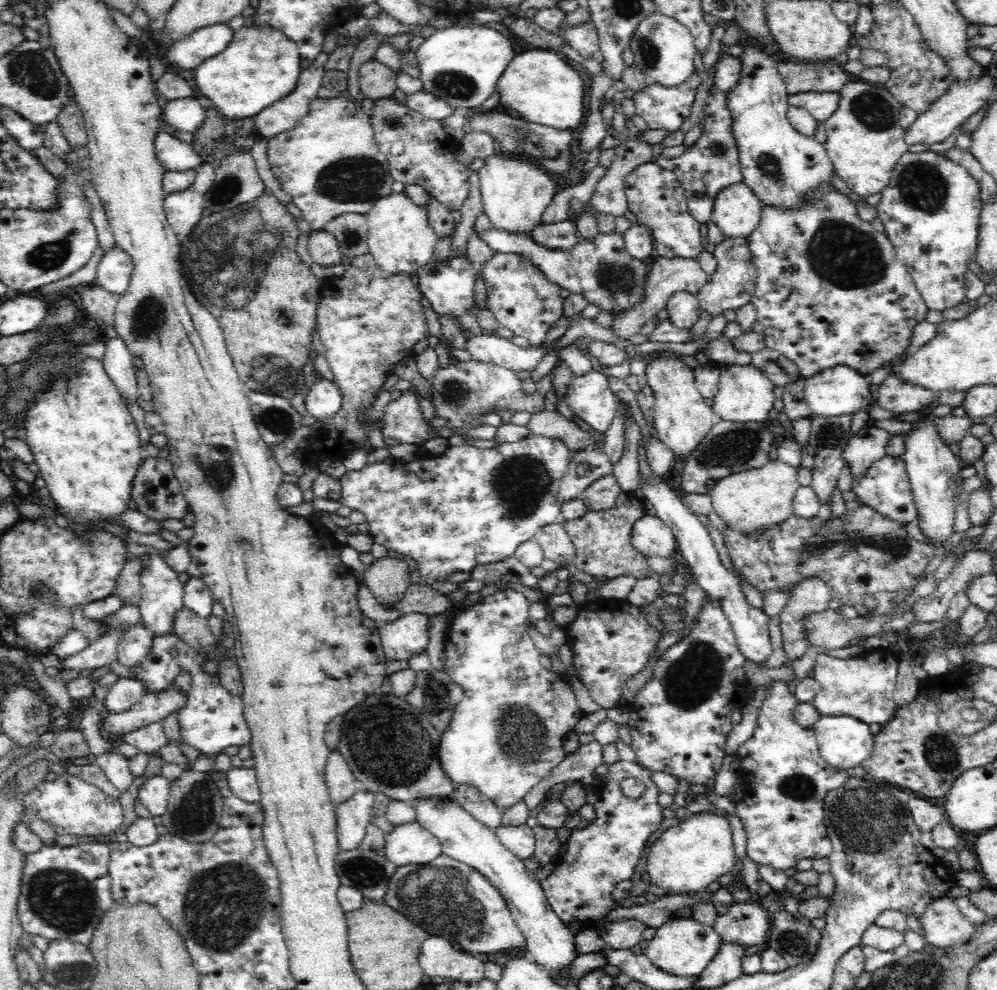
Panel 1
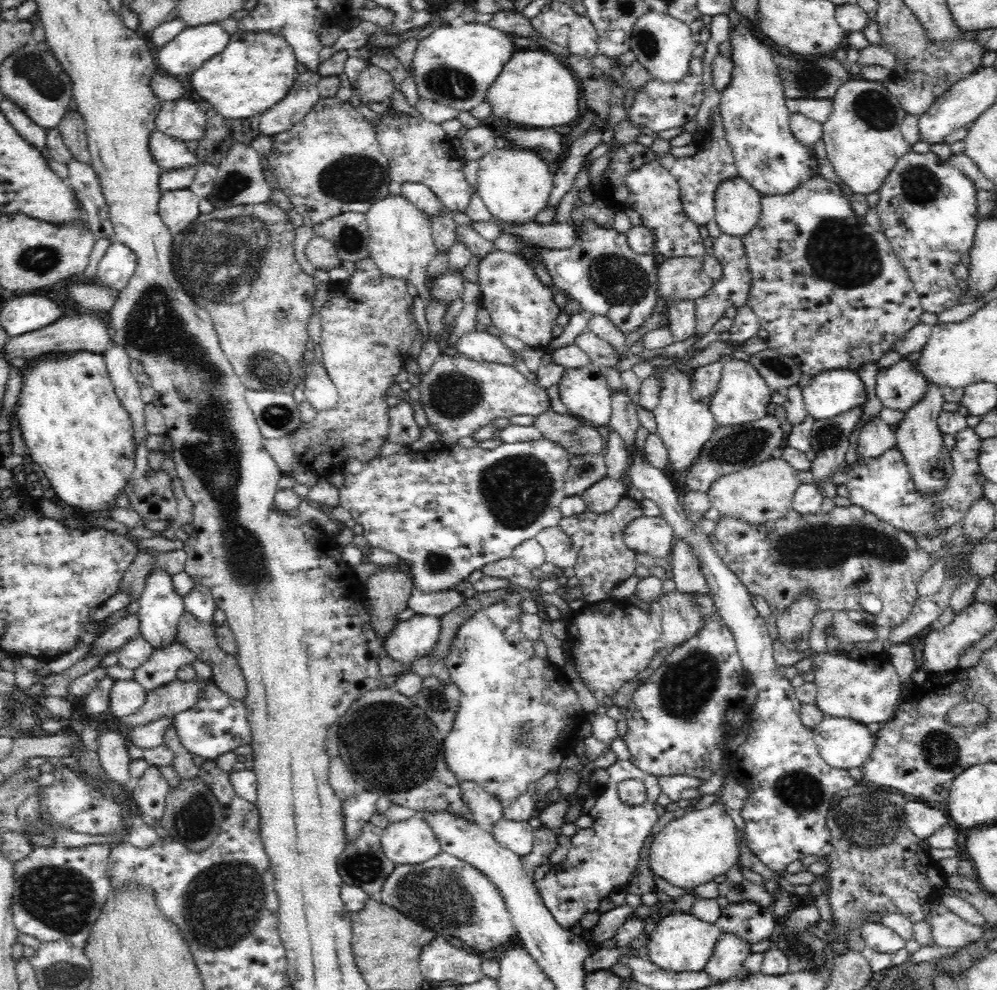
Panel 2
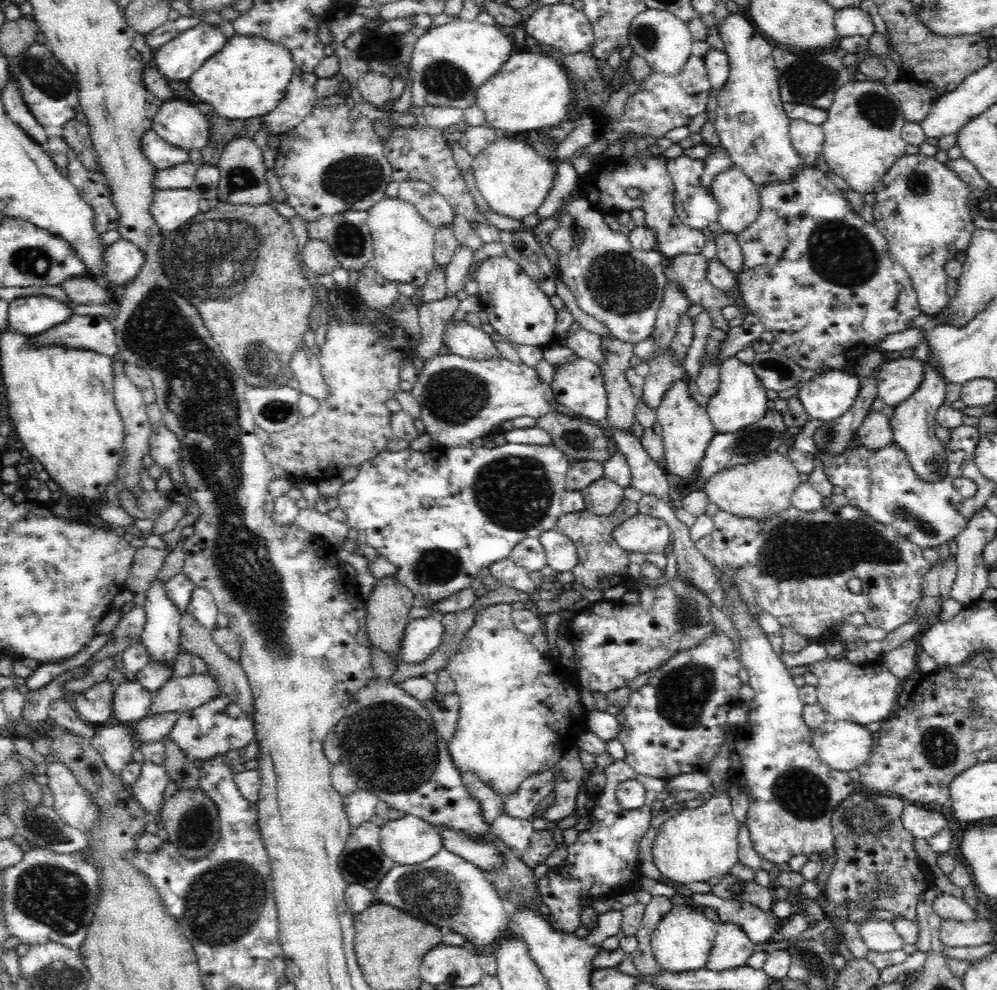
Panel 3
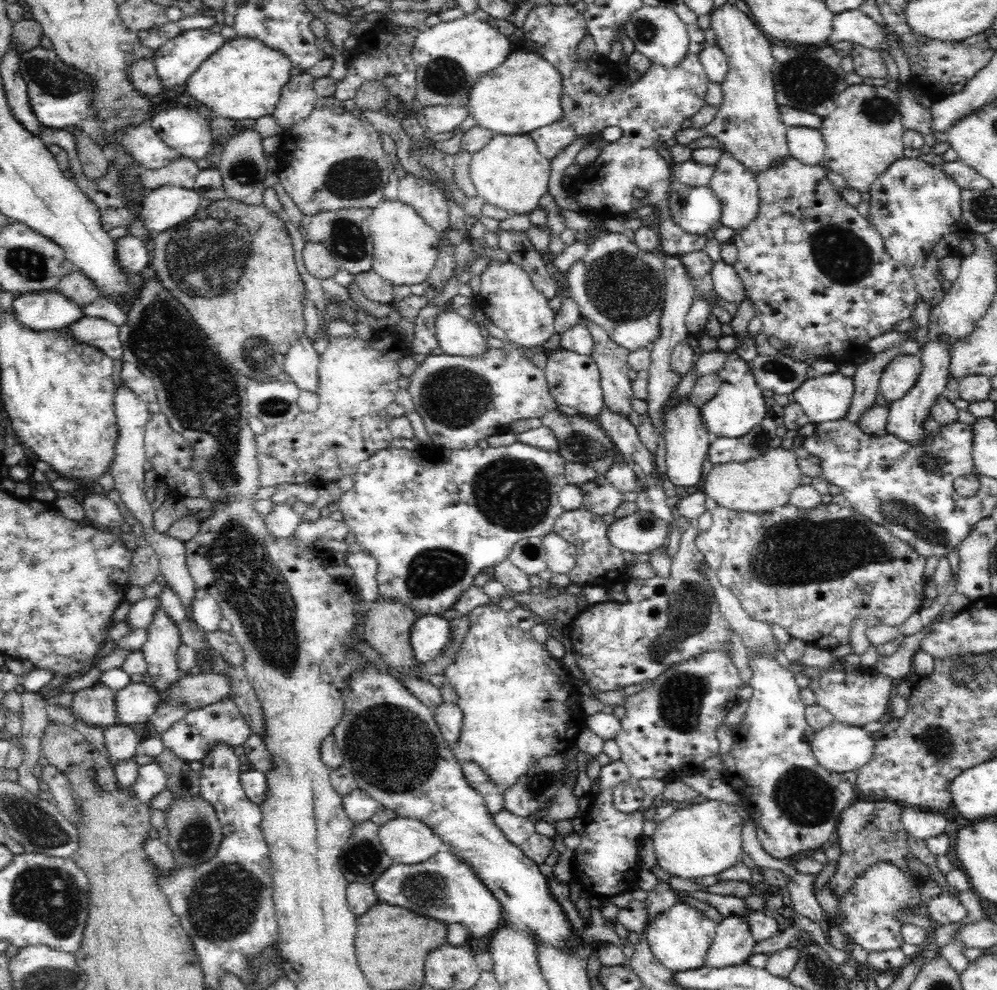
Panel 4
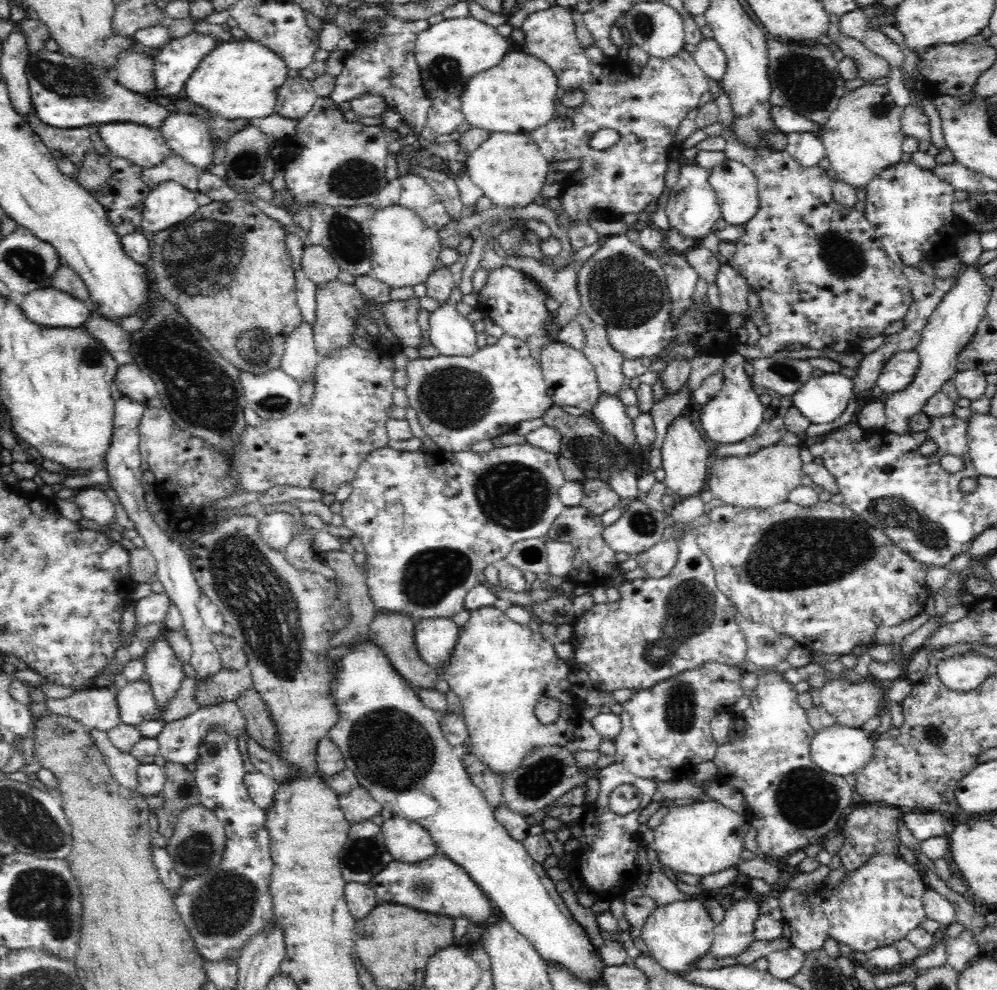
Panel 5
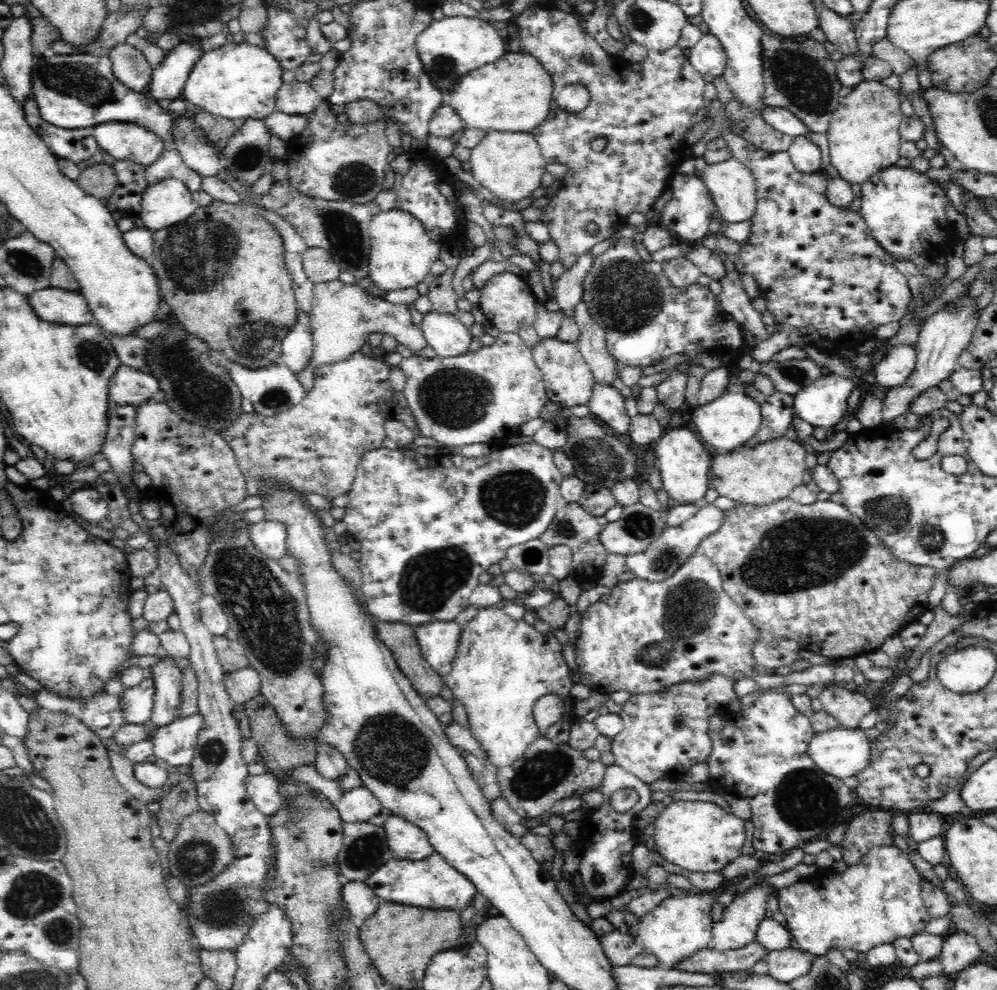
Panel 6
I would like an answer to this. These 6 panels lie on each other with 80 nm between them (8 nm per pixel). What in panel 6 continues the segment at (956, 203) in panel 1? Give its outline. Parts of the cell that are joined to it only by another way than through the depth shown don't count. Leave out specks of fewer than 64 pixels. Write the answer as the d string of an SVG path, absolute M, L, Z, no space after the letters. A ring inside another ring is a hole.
M889 166L876 174L872 174L866 182L861 184L860 215L866 221L872 235L880 246L894 258L912 260L916 254L925 254L932 258L939 252L945 252L953 245L954 228L952 221L946 217L947 192L926 173L914 171L911 166Z

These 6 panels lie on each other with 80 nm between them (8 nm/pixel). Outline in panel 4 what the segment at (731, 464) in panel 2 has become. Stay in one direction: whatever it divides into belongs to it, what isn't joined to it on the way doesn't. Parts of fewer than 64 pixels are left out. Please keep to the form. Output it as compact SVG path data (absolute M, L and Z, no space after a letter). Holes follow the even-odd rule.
M775 404L768 408L762 422L736 440L726 437L712 438L708 460L713 466L732 462L747 462L768 449L779 448L782 440L790 435L783 423L784 407Z

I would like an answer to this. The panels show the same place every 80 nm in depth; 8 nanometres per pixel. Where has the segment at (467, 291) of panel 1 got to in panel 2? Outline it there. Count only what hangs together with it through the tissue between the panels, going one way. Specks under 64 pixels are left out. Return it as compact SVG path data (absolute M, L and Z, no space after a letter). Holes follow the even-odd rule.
M448 267L444 274L437 277L427 275L425 285L428 287L431 300L441 302L442 304L450 304L450 302L462 298L466 281L462 271L452 271Z

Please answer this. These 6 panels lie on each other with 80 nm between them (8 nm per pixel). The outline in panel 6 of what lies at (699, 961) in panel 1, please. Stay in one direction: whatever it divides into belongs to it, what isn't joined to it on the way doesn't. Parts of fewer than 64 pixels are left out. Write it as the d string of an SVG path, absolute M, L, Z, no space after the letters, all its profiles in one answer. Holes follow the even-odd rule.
M692 891L678 897L666 897L639 920L637 939L646 951L656 956L660 966L672 969L686 956L711 948L713 908L718 904L714 891Z

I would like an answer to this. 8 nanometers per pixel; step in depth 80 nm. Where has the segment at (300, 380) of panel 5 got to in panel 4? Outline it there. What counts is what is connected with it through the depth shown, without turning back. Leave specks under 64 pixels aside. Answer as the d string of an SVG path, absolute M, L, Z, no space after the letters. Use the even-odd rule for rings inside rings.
M306 332L299 340L287 351L284 367L279 368L284 370L286 374L294 379L294 383L300 391L308 391L318 393L319 390L319 356L318 352L313 348L312 338L306 337Z

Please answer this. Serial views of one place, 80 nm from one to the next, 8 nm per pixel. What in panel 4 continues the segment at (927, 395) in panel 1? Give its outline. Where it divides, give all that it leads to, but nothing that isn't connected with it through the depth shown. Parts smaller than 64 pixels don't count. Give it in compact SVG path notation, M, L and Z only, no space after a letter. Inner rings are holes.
M912 355L896 356L884 368L879 389L888 403L903 398L918 381L923 368L921 358Z

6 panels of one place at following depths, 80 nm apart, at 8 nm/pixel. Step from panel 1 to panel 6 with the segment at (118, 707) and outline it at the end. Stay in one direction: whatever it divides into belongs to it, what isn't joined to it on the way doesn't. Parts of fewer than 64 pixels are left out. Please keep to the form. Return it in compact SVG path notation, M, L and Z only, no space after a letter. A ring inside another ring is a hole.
M145 678L134 688L124 688L119 700L126 723L150 723L153 713L155 686L153 678Z

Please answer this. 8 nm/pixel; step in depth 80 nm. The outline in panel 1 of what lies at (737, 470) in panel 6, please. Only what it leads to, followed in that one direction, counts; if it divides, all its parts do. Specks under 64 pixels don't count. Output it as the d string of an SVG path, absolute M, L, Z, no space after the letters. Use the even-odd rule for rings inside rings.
M769 461L765 466L721 478L709 492L713 510L731 526L744 534L766 530L793 515L793 500L798 483L798 469L781 461Z

